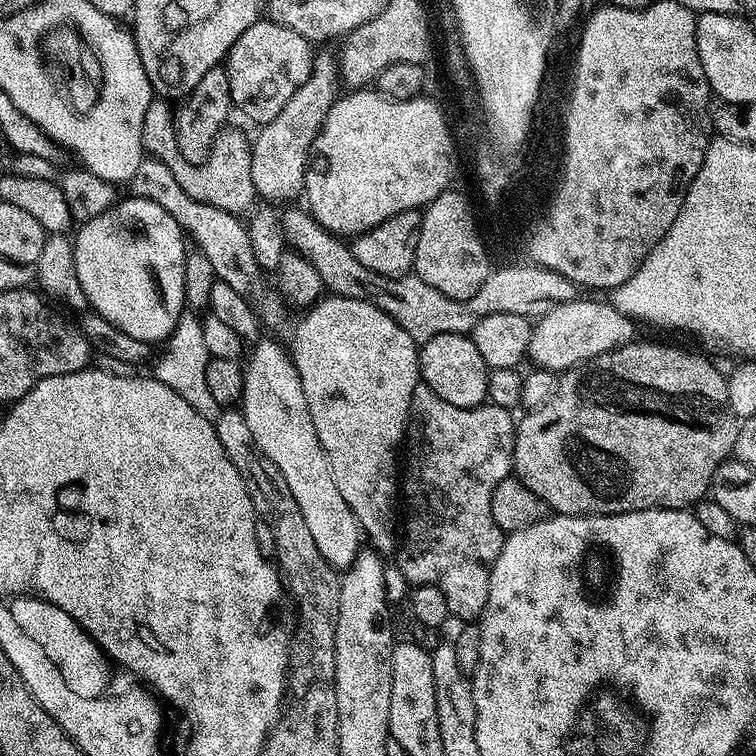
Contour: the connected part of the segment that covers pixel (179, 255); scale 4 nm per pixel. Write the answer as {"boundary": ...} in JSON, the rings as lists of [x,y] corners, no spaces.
{"boundary":[[[129,195],[127,199],[121,199],[104,213],[76,228],[78,230],[72,240],[74,270],[78,274],[78,286],[82,286],[91,311],[132,338],[155,345],[156,340],[164,342],[168,339],[180,316],[186,312],[183,292],[186,234],[178,222],[174,222],[174,218],[170,218],[170,214],[158,206],[158,202],[134,195]]]}

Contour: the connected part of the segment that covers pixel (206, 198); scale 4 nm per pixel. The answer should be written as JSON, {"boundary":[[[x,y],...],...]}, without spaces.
{"boundary":[[[159,96],[153,97],[148,107],[146,117],[146,152],[148,156],[154,156],[166,163],[171,172],[171,177],[182,190],[189,194],[190,198],[206,205],[218,206],[228,213],[246,218],[248,237],[255,261],[258,262],[261,271],[275,273],[281,256],[286,251],[284,233],[281,230],[279,213],[271,203],[260,200],[254,190],[254,182],[250,178],[250,158],[252,146],[247,137],[234,125],[225,125],[214,138],[210,154],[200,164],[191,164],[182,158],[182,154],[176,149],[176,119],[173,103],[169,99]]]}

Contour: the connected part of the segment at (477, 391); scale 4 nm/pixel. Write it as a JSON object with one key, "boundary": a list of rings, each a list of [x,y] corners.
{"boundary":[[[438,334],[434,338],[423,341],[420,349],[420,379],[442,402],[450,402],[453,406],[478,408],[488,400],[488,363],[478,354],[478,346],[474,346],[468,334]]]}

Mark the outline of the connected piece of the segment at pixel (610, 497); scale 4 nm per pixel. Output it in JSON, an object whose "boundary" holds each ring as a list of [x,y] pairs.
{"boundary":[[[637,338],[631,344],[598,354],[584,364],[568,369],[557,379],[554,394],[542,406],[525,411],[516,424],[516,441],[512,447],[512,472],[521,480],[553,513],[561,516],[613,516],[623,512],[637,512],[647,508],[691,509],[699,500],[709,495],[714,470],[723,460],[733,455],[736,439],[740,433],[741,421],[736,419],[726,394],[728,381],[725,373],[719,372],[710,361],[694,352],[674,348],[670,344],[655,344],[652,340]]]}

